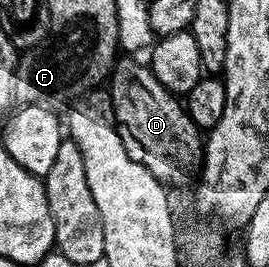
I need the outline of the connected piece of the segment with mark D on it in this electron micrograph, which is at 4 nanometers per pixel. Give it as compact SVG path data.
M121 57L114 62L110 72L109 92L113 101L113 112L116 115L116 124L123 141L127 155L133 161L139 161L156 177L157 180L173 185L183 185L189 179L189 171L193 165L198 164L199 158L204 154L204 138L202 130L190 117L180 98L155 77L150 66L145 66L133 57Z

